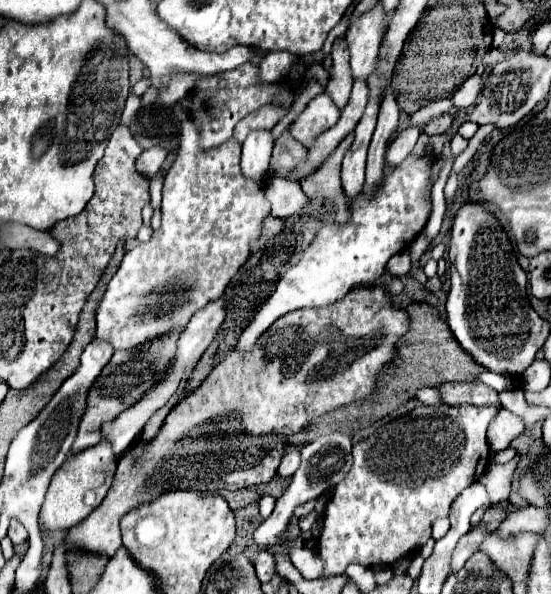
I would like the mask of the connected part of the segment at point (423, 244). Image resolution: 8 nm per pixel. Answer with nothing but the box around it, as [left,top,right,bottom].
[410,230,430,260]

